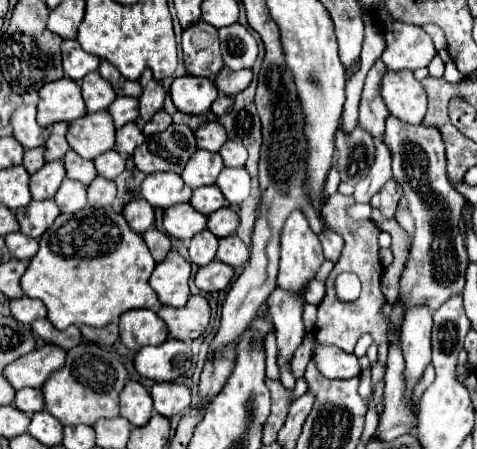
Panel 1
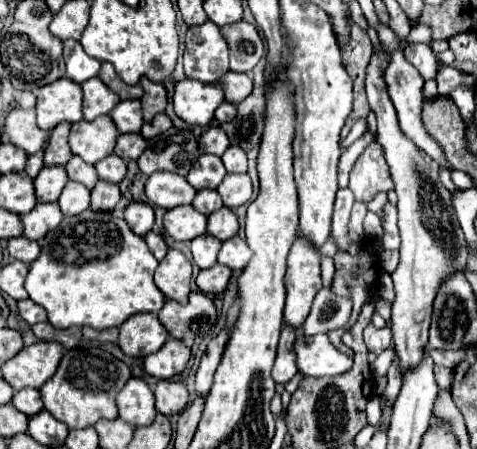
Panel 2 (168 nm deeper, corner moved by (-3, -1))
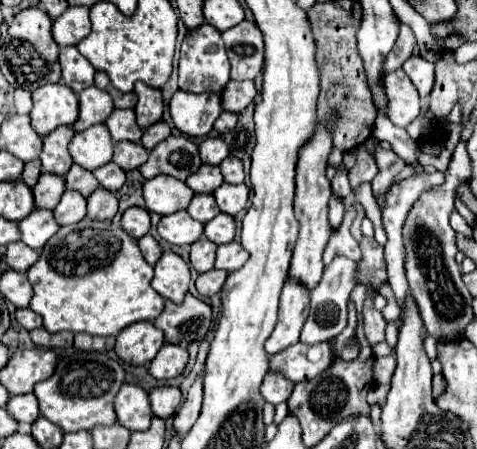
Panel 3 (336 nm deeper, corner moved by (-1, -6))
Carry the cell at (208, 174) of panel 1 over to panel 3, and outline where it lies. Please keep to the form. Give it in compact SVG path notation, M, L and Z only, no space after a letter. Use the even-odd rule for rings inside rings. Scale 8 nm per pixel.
M202 165L196 173L192 173L186 179L186 185L194 193L214 193L222 183L224 179L222 179L220 167L214 167L214 165Z

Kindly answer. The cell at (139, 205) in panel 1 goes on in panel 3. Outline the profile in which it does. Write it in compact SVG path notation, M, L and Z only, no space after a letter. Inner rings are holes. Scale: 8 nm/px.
M130 207L122 215L122 227L128 235L140 239L150 231L150 213L144 207Z

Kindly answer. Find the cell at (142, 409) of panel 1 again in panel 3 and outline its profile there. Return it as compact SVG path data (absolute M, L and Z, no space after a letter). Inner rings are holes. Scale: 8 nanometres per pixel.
M124 383L116 395L114 409L120 425L128 427L130 431L148 431L152 409L148 403L148 393L142 387Z

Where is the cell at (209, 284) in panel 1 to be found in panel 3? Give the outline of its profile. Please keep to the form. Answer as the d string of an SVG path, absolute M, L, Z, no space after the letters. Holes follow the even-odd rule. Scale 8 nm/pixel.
M212 269L208 273L202 273L198 275L196 279L196 289L202 297L212 297L216 293L220 293L220 289L224 287L226 283L226 277L228 273L226 271L220 271L220 269Z

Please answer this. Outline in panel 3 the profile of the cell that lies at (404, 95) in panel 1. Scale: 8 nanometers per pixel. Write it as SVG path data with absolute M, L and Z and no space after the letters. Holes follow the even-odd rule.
M402 69L390 71L386 75L386 95L388 95L388 117L398 127L408 127L420 113L420 97L416 87Z

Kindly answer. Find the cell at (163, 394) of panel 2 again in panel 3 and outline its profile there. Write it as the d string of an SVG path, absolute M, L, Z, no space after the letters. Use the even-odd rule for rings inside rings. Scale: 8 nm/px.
M164 385L164 387L152 389L152 393L150 393L152 411L154 411L154 415L160 417L160 419L172 417L172 415L178 411L180 403L182 403L182 393L180 393L178 387Z

